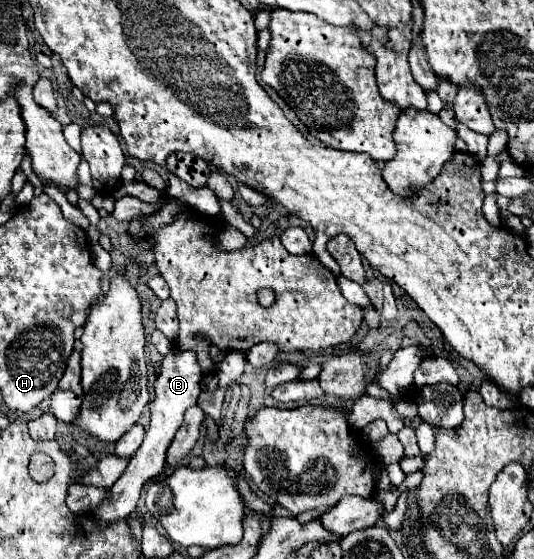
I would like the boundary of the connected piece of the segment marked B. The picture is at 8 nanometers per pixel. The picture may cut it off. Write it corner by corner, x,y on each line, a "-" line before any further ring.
171,349
169,355
165,355
163,359
163,369
155,379
155,399
151,403
151,425
145,433
145,439
139,447
139,451
131,457
127,469
123,471
123,475
109,487
107,497
97,505
97,509
93,509
95,521
101,527
107,527
119,519
125,519
129,513
135,511
139,495
141,495
141,487
149,481
155,479
163,467
165,467
165,455
167,449
177,433
177,429
181,427
183,421
183,413
185,409
193,407
197,403
197,397
201,393
199,389
201,383
201,369
197,365
195,353
193,351
175,351

